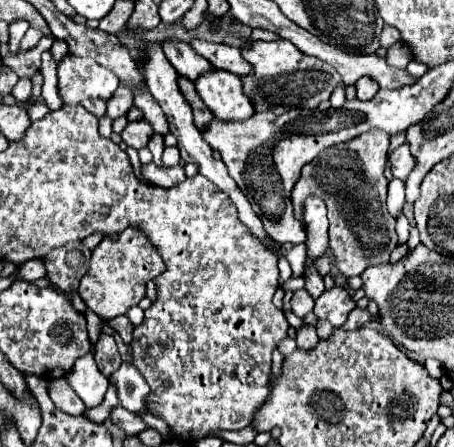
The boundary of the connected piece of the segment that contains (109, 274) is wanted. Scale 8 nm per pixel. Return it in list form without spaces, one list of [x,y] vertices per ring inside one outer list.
[[[127,227],[123,233],[113,233],[111,237],[105,237],[93,249],[89,271],[83,275],[77,293],[93,313],[109,321],[117,315],[125,315],[129,307],[135,307],[145,297],[145,285],[159,273],[163,273],[159,251],[151,245],[145,233]]]

